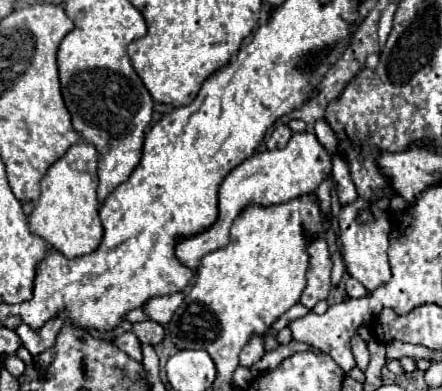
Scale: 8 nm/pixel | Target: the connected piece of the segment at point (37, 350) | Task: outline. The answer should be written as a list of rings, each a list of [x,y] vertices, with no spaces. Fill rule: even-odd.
[[[62,316],[56,318],[56,320],[50,320],[44,324],[44,328],[40,328],[40,332],[32,332],[26,324],[22,324],[20,328],[16,328],[16,334],[22,338],[26,350],[36,356],[36,354],[42,354],[44,350],[52,348],[54,342],[56,342],[56,334],[60,332],[60,328],[64,326],[64,320]]]

